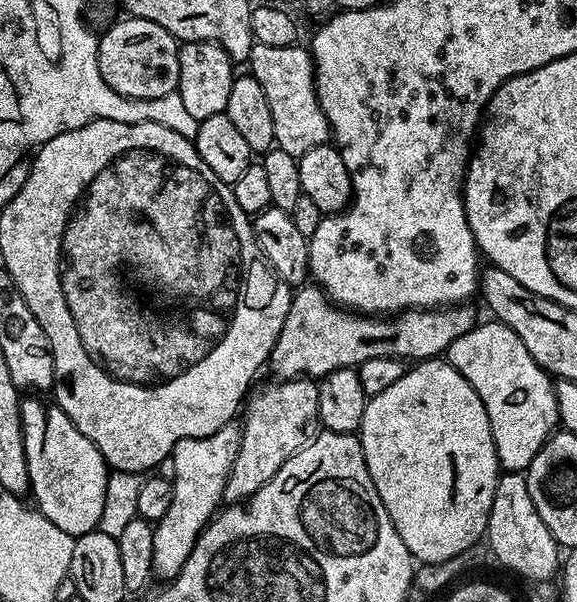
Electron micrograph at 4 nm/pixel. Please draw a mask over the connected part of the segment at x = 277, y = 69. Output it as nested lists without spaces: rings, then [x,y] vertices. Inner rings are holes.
[[[251,45],[250,75],[261,82],[265,90],[265,102],[269,102],[269,114],[273,114],[275,143],[285,154],[298,158],[305,150],[321,146],[332,139],[331,124],[319,105],[315,93],[315,65],[306,47]]]

